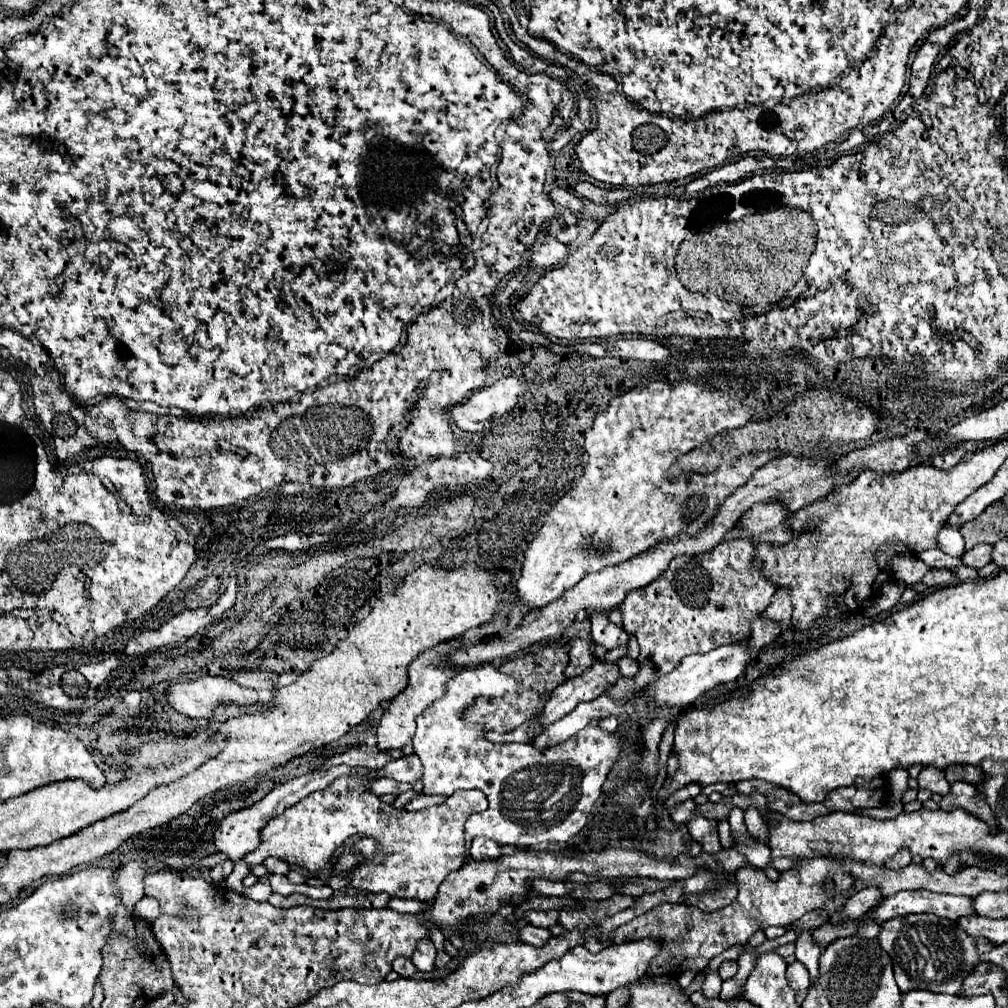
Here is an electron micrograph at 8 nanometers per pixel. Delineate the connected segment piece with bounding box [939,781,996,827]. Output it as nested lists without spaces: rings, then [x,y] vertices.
[[[956,781],[950,785],[950,793],[942,797],[939,803],[940,808],[949,811],[951,805],[952,807],[960,807],[960,809],[988,821],[992,827],[996,827],[996,823],[994,823],[996,819],[988,807],[986,799],[978,793],[978,789],[972,783],[964,783],[964,785],[960,785],[960,783],[964,783],[964,781]]]

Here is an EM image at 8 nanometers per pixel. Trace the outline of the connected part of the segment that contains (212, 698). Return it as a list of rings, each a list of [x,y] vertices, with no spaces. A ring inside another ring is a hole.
[[[204,675],[194,681],[172,683],[166,689],[166,701],[188,717],[204,717],[210,719],[214,709],[222,703],[238,703],[252,705],[258,703],[258,693],[252,689],[244,689],[236,685],[228,677],[210,677]]]

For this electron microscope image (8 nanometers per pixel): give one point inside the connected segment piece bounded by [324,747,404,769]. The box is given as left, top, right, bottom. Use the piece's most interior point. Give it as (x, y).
(361, 755)

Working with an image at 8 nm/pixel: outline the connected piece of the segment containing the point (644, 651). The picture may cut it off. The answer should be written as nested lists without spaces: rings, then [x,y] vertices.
[[[740,537],[740,541],[724,539],[714,549],[698,555],[698,559],[700,561],[696,561],[696,555],[674,557],[664,575],[642,589],[630,591],[620,605],[624,613],[624,629],[634,635],[640,645],[640,673],[632,678],[621,677],[614,687],[606,691],[608,695],[616,697],[616,701],[624,701],[624,697],[628,697],[632,691],[640,691],[644,685],[670,673],[686,655],[708,653],[726,641],[730,643],[748,637],[750,621],[762,615],[770,605],[776,585],[772,585],[772,581],[764,581],[764,573],[760,573],[760,561],[756,561],[756,545],[752,545],[752,541],[744,541],[744,537]]]

